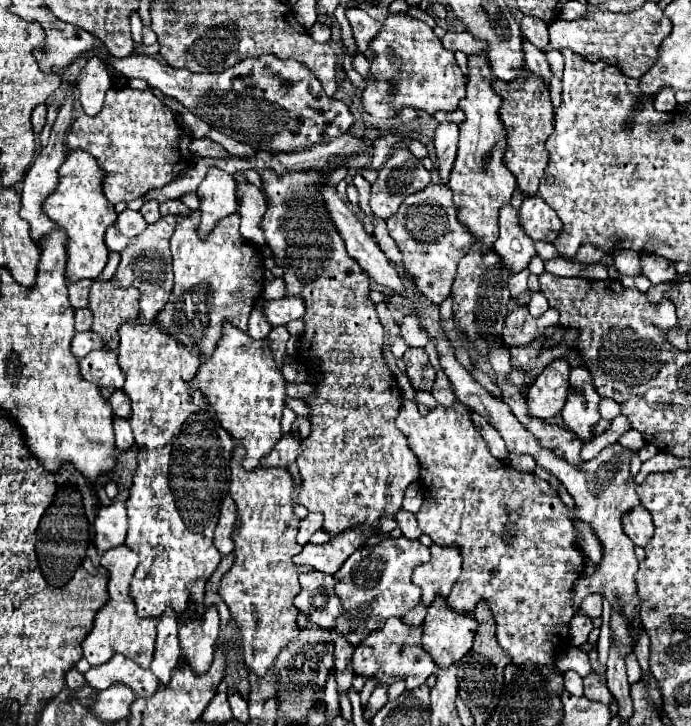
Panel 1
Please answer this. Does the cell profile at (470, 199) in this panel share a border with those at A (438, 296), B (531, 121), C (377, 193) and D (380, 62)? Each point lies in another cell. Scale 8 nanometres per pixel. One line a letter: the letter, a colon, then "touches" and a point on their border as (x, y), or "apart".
A: touches (457, 214)
B: touches (505, 132)
C: apart
D: touches (463, 97)

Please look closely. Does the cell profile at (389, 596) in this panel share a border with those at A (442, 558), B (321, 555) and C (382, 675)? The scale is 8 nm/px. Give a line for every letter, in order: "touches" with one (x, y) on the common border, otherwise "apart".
A: touches (414, 570)
B: touches (349, 557)
C: touches (377, 629)

